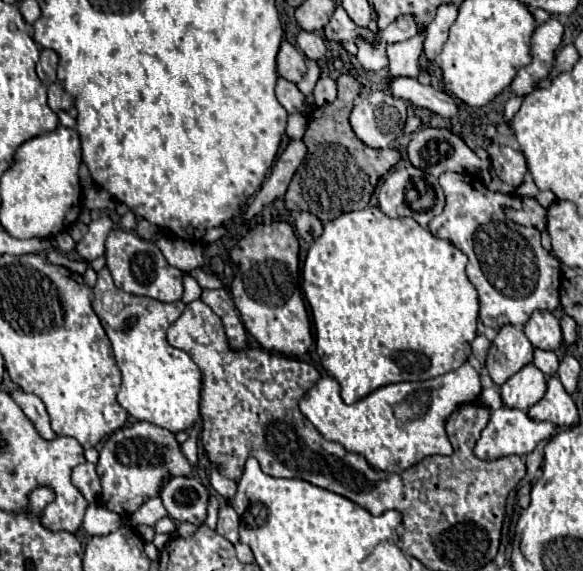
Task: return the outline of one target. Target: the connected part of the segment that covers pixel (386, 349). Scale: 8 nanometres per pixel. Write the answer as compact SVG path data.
M368 206L364 210L346 212L324 224L322 236L312 242L312 246L306 254L306 260L304 260L302 290L304 290L304 296L312 310L312 320L314 320L314 328L316 328L316 352L322 360L322 366L328 370L328 374L338 380L338 384L342 388L342 400L346 404L354 404L386 384L404 382L404 380L436 378L440 374L460 368L468 360L468 356L472 352L470 344L476 338L478 292L466 276L466 262L468 262L466 254L460 252L452 242L436 238L430 230L418 226L418 222L414 222L414 218L386 218L386 214L382 214L382 210L378 210L378 206Z

